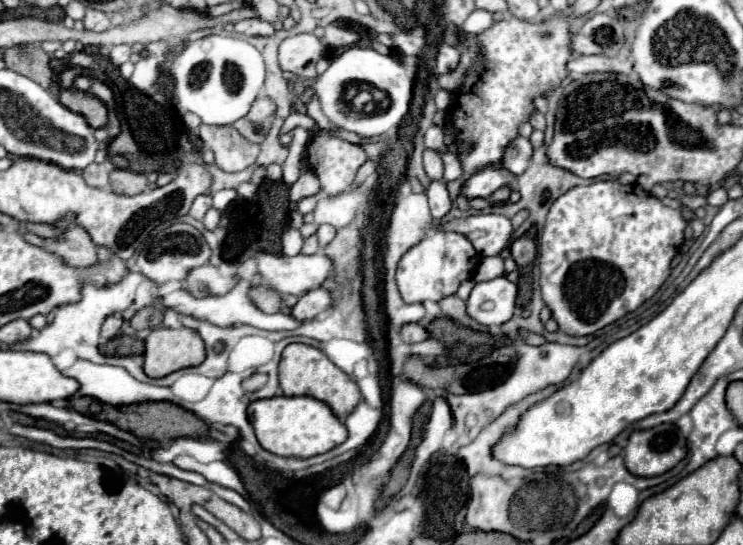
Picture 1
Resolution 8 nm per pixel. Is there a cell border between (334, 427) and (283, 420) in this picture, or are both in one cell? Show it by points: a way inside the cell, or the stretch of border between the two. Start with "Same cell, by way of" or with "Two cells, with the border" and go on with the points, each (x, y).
Same cell, by way of (308, 424)

